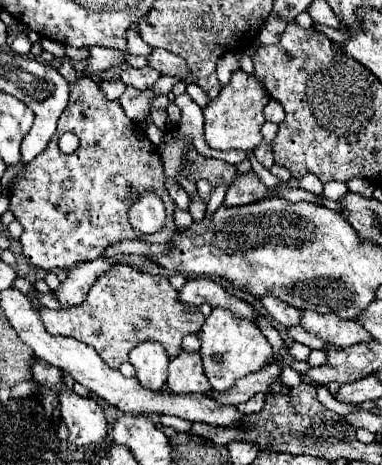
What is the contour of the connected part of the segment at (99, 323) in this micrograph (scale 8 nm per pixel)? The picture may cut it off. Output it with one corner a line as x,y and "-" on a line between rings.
117,264
109,274
97,278
79,306
61,310
41,308
41,322
49,334
73,336
75,340
95,348
107,366
119,370
119,366
127,362
129,352
147,340
159,342
169,358
177,356
181,350
181,338
185,334
197,334
205,322
205,316
197,306
177,302
177,290
165,276
151,276
133,270
127,264

